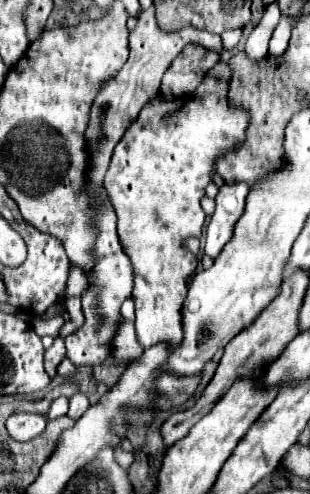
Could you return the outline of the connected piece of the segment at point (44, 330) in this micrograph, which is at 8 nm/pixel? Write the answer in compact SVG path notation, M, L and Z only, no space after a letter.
M60 314L52 316L52 318L40 318L40 320L34 320L32 318L32 328L36 328L36 334L40 336L52 336L52 338L58 338L58 332L64 324L64 318Z

